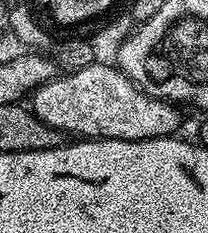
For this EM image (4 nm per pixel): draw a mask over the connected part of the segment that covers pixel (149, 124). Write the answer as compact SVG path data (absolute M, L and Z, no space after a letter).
M93 63L57 75L52 81L38 86L30 94L30 108L42 123L50 123L50 127L59 129L61 134L76 133L80 139L122 139L123 141L145 141L151 137L171 137L180 125L181 110L170 101L160 101L156 97L147 97L139 87L115 64L100 65Z

